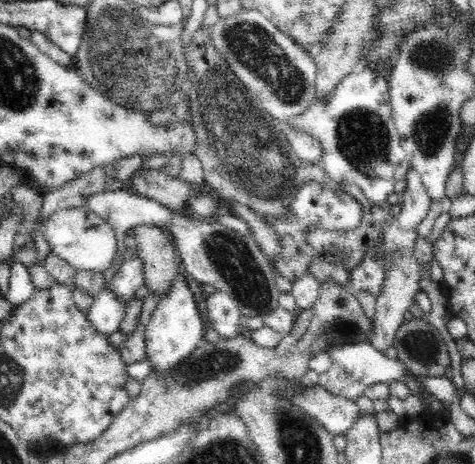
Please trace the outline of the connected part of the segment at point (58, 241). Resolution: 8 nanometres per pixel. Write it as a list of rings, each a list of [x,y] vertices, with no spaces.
[[[89,207],[68,208],[53,212],[44,222],[44,237],[55,256],[65,260],[76,271],[106,272],[118,259],[120,247],[115,229]]]

